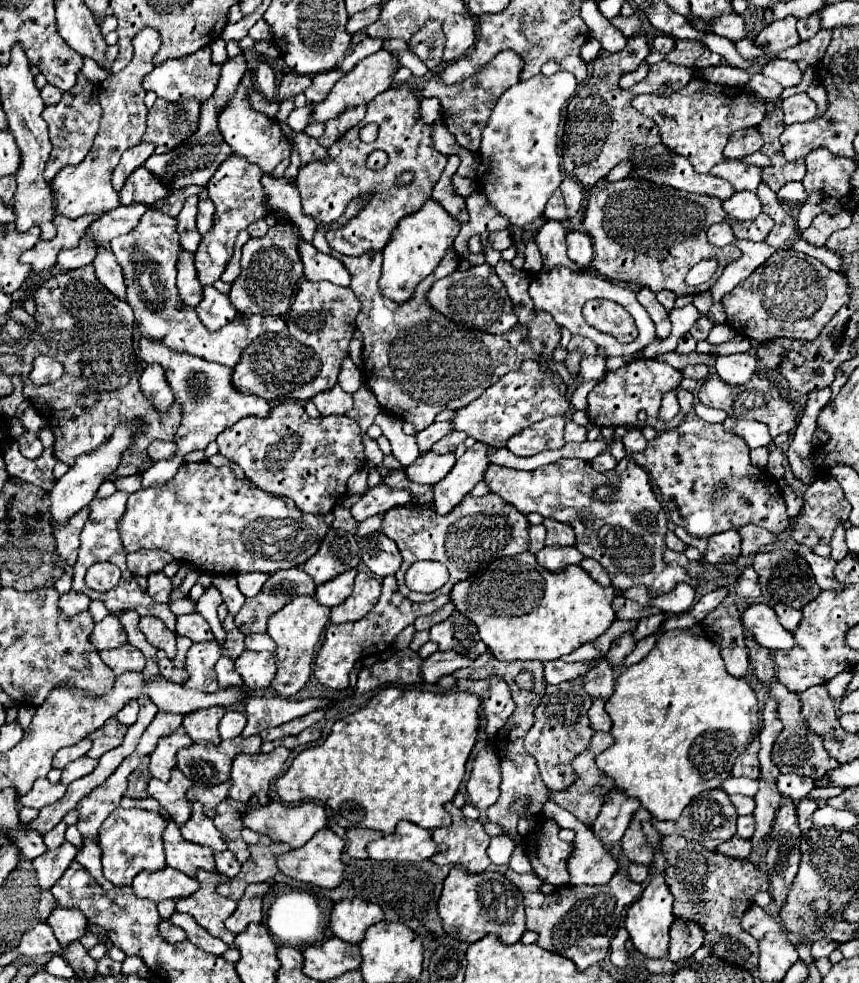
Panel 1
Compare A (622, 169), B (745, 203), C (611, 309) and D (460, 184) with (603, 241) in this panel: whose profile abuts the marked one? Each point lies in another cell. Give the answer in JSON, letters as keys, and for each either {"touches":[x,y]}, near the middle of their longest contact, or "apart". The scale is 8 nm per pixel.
{"A":{"touches":[615,181]},"B":{"touches":[724,211]},"C":"apart","D":"apart"}

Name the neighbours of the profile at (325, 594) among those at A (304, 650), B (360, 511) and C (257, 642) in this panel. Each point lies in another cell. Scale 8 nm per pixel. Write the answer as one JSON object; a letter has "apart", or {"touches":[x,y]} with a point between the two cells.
{"A":{"touches":[321,604]},"B":"apart","C":"apart"}

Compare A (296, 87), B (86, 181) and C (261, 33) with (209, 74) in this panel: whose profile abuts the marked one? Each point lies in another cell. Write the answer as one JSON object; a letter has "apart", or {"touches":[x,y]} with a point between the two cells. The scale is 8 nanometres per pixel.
{"A":"apart","B":{"touches":[143,78]},"C":"apart"}

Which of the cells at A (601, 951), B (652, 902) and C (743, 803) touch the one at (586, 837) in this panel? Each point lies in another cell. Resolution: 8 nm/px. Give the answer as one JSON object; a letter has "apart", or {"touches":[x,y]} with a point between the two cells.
{"A":{"touches":[595,884]},"B":"apart","C":"apart"}

